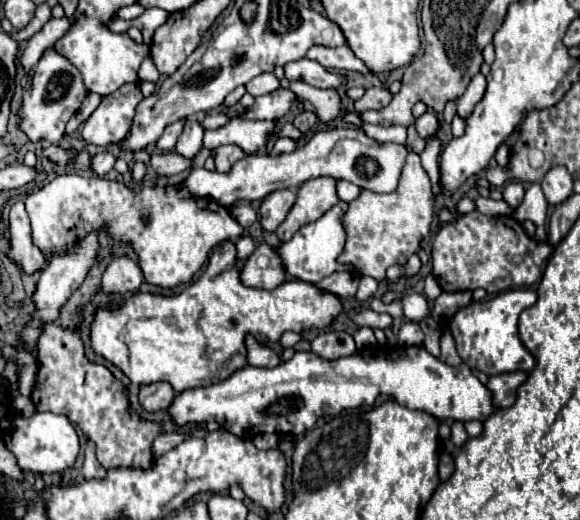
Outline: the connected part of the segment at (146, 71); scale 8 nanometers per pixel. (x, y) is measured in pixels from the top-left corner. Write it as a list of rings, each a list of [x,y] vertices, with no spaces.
[[[147,53],[145,59],[143,59],[143,63],[141,63],[141,69],[139,69],[139,79],[141,79],[141,81],[153,81],[153,83],[157,83],[159,77],[161,77],[161,73],[157,71],[151,55]]]

